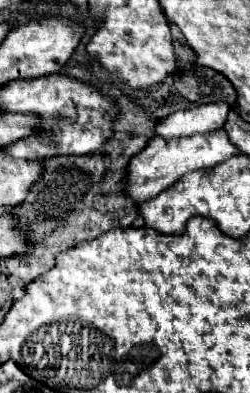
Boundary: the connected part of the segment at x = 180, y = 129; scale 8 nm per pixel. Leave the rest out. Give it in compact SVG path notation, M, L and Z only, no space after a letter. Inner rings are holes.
M213 102L191 110L175 112L155 124L155 136L161 138L183 138L193 134L207 134L219 130L225 124L229 106L225 102Z

